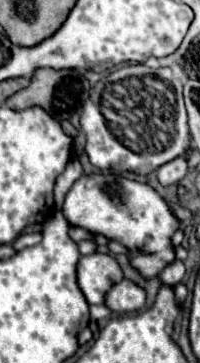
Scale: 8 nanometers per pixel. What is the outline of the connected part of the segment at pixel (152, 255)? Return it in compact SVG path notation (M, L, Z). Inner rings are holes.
M83 174L67 192L63 214L71 226L83 226L93 234L103 234L129 248L131 266L145 280L157 278L161 270L175 260L171 238L179 230L179 220L171 206L149 184L115 174ZM87 182L93 182L93 186L87 186Z

